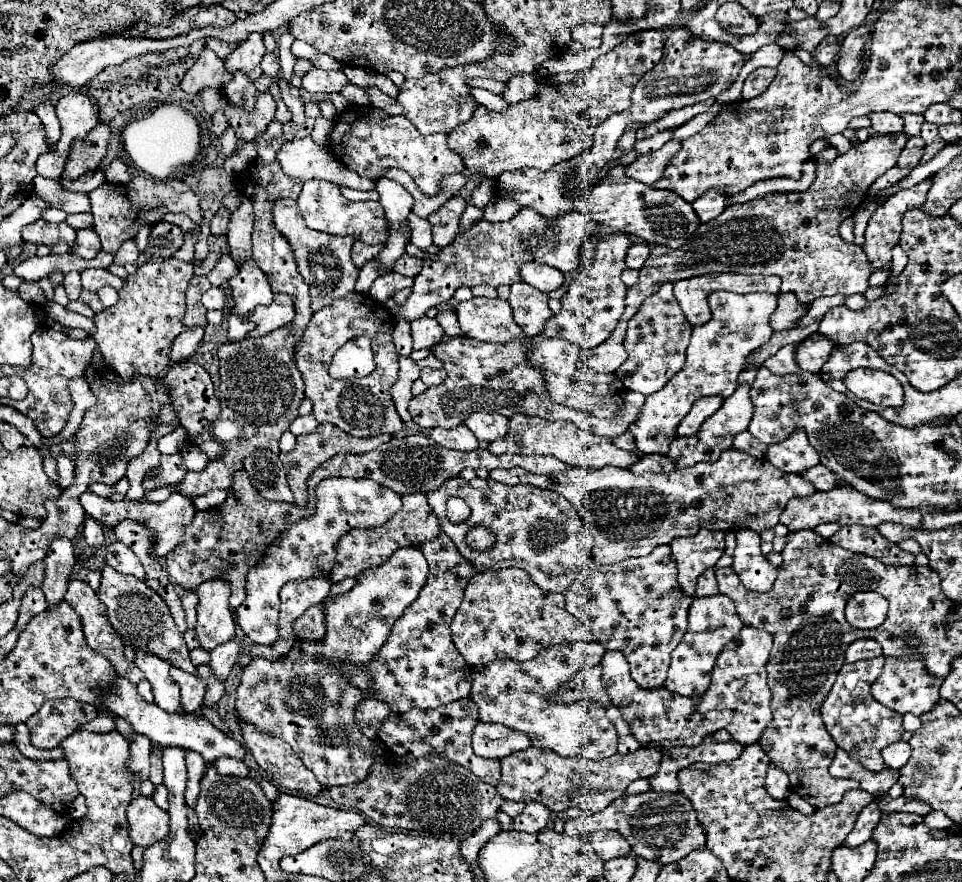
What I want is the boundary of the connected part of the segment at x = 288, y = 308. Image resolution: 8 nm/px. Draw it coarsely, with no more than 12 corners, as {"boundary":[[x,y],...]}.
{"boundary":[[277,293],[259,305],[249,319],[253,337],[285,327],[293,319],[293,297]]}

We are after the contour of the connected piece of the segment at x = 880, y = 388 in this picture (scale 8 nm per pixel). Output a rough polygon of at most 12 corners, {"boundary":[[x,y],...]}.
{"boundary":[[855,369],[847,389],[875,405],[901,405],[901,383],[883,371]]}

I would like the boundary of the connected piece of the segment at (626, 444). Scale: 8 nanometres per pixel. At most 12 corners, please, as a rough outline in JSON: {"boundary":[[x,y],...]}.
{"boundary":[[629,431],[621,437],[615,437],[615,443],[619,449],[637,451],[633,435]]}

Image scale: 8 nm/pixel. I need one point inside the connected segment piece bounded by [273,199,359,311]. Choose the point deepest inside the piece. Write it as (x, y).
(325, 262)

